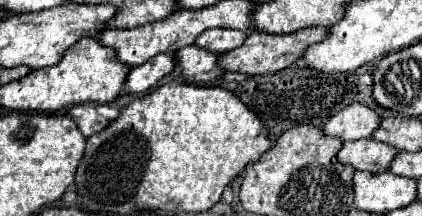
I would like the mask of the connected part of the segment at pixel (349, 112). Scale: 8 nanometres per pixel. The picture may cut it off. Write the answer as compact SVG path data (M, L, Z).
M352 103L338 111L338 115L330 117L322 131L332 137L340 137L342 141L358 141L370 139L372 133L380 127L380 115L362 103Z

